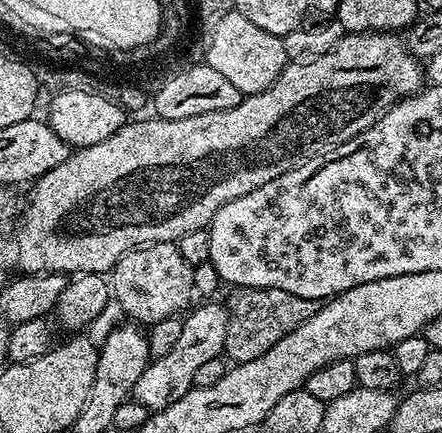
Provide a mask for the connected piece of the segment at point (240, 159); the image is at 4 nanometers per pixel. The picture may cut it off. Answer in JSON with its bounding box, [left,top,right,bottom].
[18,31,424,277]

